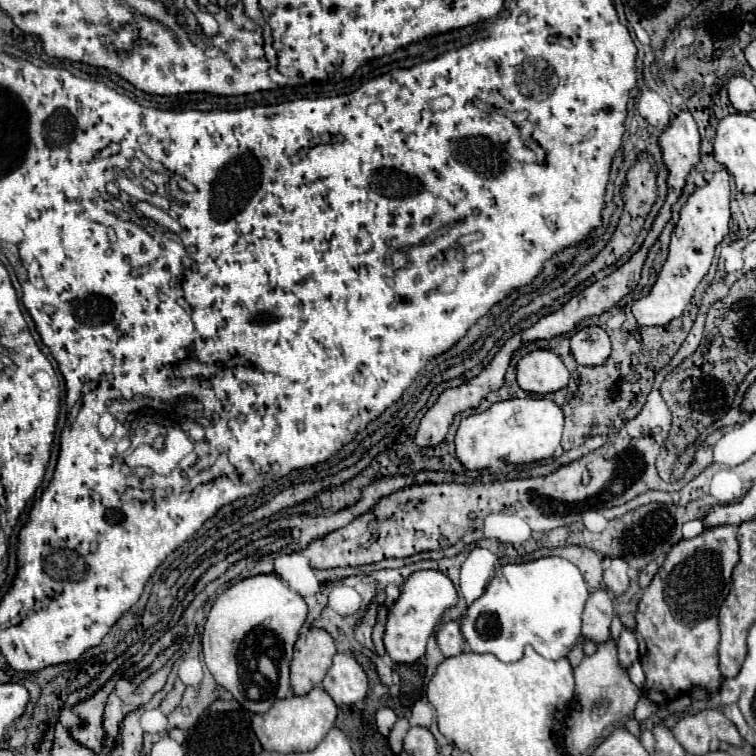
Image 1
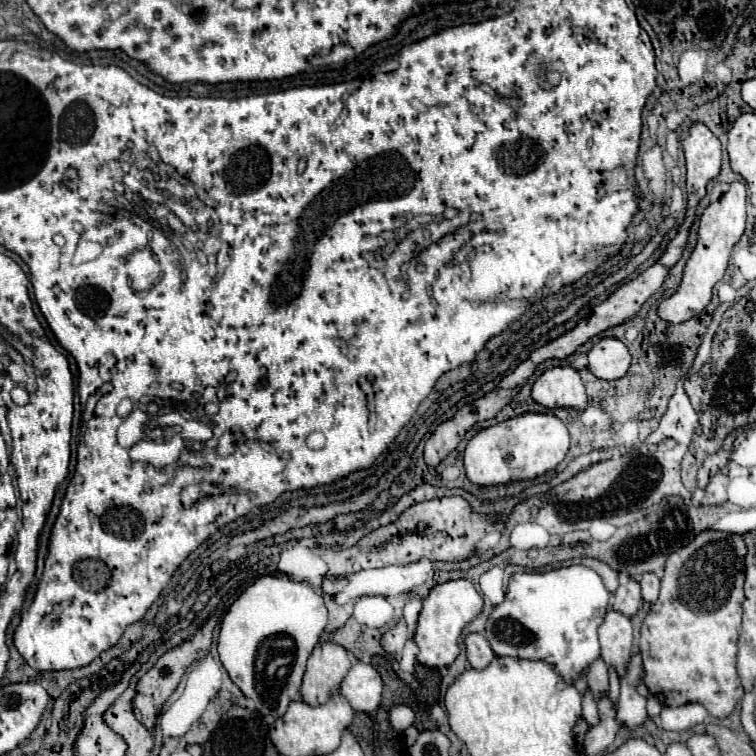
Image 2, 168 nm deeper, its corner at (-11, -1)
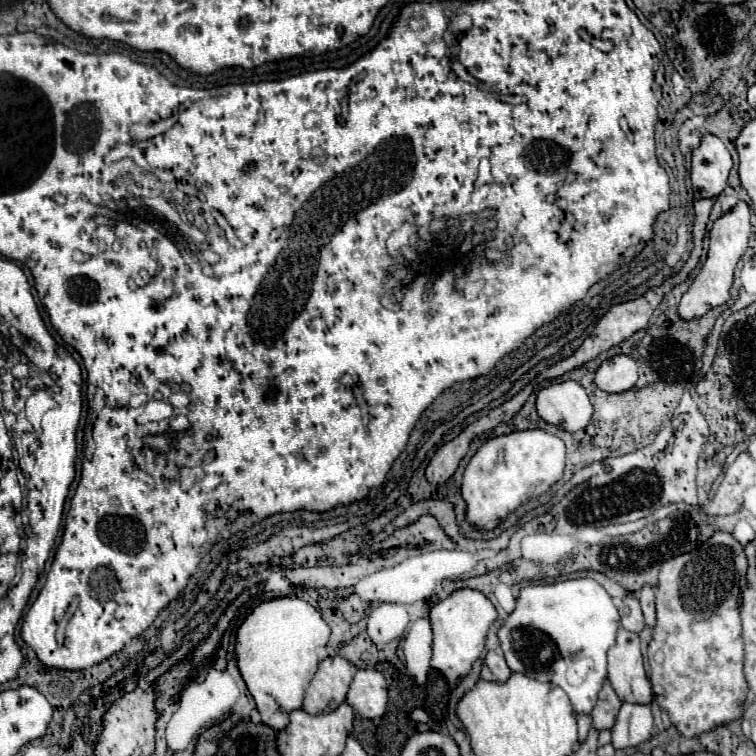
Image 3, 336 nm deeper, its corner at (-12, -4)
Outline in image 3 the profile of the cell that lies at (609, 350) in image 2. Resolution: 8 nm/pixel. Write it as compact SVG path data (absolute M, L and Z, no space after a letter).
M622 353L602 361L594 375L594 383L606 393L624 393L634 387L636 379L638 379L638 367L634 359Z

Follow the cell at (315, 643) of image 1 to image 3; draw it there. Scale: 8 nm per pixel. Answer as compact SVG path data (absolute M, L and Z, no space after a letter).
M340 655L326 657L310 681L304 693L302 709L306 713L324 713L338 707L348 693L348 685L354 677L354 665Z

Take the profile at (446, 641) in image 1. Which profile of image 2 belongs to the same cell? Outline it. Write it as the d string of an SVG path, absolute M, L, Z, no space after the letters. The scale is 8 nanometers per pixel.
M469 634L467 640L465 640L465 646L467 646L469 664L471 664L475 670L487 668L487 666L493 662L493 658L495 658L489 642L487 642L481 634Z

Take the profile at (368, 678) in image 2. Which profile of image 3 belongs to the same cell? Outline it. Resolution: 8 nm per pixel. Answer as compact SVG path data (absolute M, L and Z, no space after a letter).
M358 669L346 695L346 703L360 717L382 717L388 703L388 689L382 673L378 673L376 669Z

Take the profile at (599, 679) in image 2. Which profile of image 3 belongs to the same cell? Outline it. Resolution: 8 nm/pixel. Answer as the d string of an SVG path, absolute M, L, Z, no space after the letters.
M604 681L600 693L598 693L598 701L592 709L592 727L596 729L610 729L614 719L616 719L616 713L620 709L620 699L614 697L612 701L606 697L606 695L614 695L614 689L608 681Z

